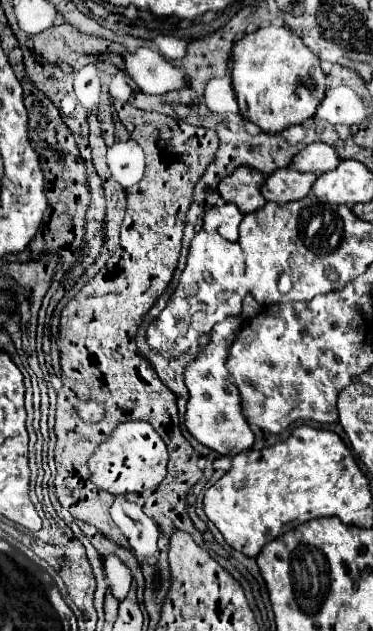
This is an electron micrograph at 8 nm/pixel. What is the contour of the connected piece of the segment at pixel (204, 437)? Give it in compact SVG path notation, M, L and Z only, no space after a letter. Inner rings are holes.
M231 317L231 319L219 321L211 331L211 341L209 341L205 353L201 353L185 369L185 383L189 389L185 427L199 443L217 451L219 455L229 455L229 457L233 457L253 445L253 431L249 429L249 423L243 419L243 413L241 413L239 391L233 385L233 381L225 369L227 347L233 343L241 325L243 325L241 317Z

